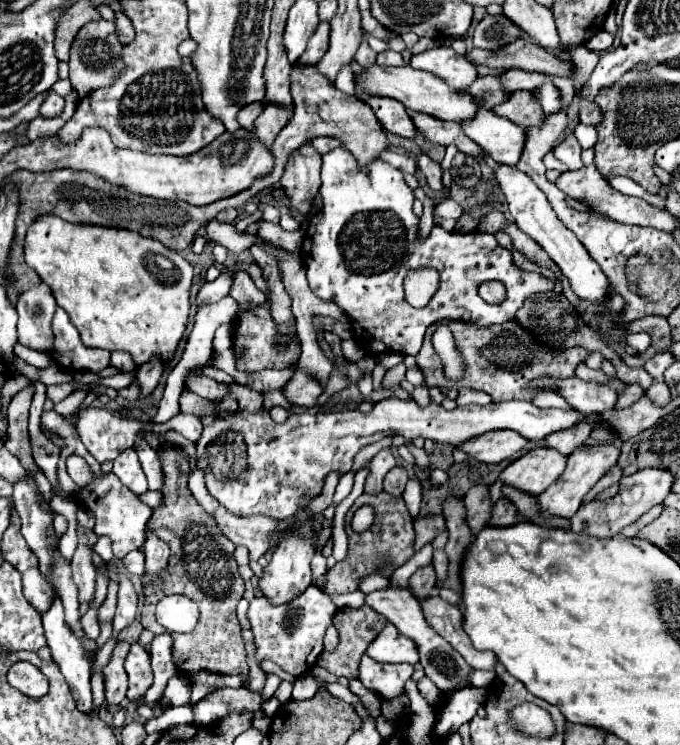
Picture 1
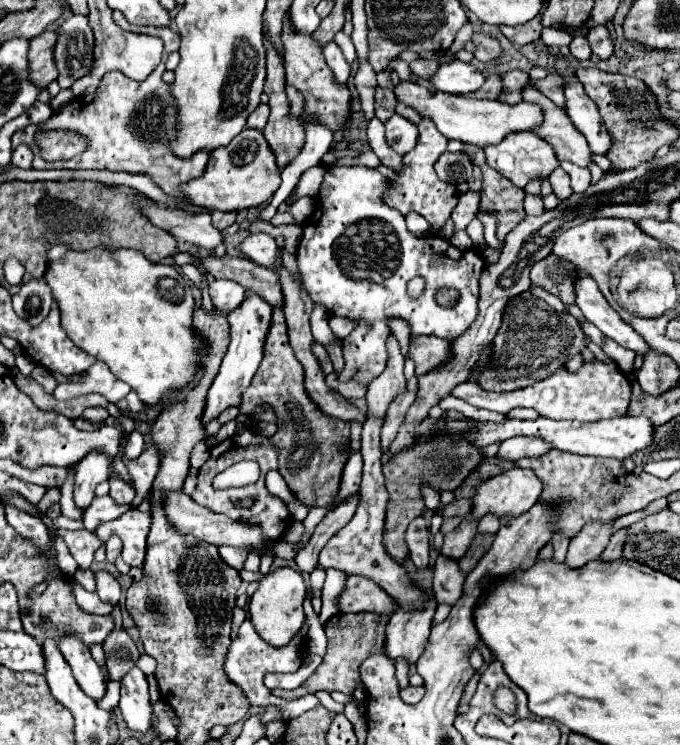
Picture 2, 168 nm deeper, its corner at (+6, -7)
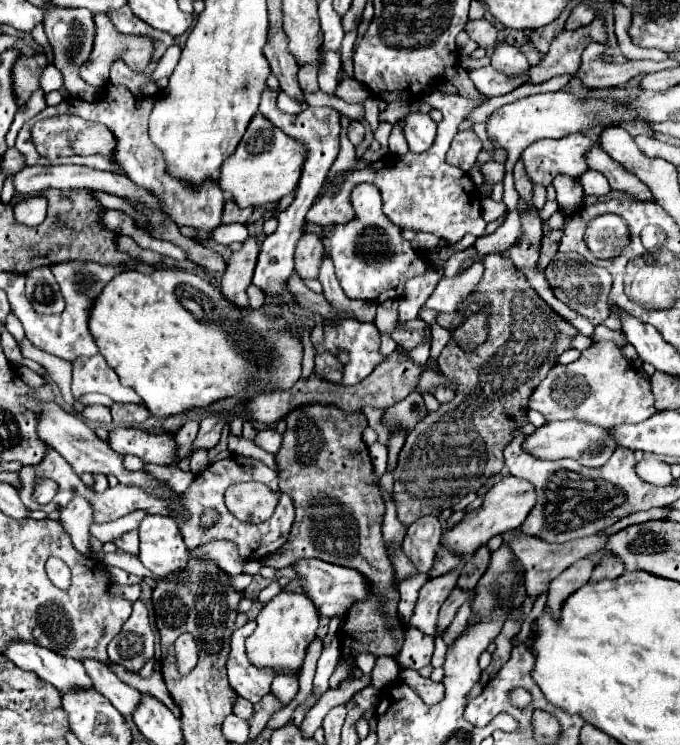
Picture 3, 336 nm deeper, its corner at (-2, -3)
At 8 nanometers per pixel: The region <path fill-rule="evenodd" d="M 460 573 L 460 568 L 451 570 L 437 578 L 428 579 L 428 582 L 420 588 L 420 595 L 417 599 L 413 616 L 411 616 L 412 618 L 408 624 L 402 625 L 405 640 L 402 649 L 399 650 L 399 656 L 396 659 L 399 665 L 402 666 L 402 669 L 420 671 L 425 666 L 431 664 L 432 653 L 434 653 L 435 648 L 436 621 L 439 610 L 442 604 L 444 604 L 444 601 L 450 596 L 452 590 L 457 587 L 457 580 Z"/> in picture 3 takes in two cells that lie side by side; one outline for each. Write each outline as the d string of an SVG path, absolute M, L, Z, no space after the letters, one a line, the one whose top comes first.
M460 568L451 570L437 578L428 579L428 582L420 588L420 595L409 622L413 627L420 629L425 635L435 637L439 610L452 590L457 587L460 573Z
M410 623L402 625L405 640L402 649L399 650L397 662L402 669L420 671L431 664L432 653L435 648L435 637L425 635L420 629Z

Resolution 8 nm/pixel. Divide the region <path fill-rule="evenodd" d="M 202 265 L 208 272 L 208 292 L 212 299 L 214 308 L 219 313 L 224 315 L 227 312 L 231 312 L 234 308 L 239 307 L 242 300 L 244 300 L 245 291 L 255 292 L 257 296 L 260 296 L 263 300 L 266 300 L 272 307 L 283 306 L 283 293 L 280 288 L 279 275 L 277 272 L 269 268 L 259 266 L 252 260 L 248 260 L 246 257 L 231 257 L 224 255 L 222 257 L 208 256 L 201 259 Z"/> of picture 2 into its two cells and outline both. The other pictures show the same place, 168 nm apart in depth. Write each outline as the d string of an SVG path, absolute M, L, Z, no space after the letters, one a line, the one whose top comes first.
M208 256L201 259L202 265L213 279L228 279L241 284L245 291L255 292L272 307L283 306L283 293L279 275L269 268L259 266L246 257Z
M209 278L208 292L214 308L224 315L239 307L245 296L245 288L228 279Z

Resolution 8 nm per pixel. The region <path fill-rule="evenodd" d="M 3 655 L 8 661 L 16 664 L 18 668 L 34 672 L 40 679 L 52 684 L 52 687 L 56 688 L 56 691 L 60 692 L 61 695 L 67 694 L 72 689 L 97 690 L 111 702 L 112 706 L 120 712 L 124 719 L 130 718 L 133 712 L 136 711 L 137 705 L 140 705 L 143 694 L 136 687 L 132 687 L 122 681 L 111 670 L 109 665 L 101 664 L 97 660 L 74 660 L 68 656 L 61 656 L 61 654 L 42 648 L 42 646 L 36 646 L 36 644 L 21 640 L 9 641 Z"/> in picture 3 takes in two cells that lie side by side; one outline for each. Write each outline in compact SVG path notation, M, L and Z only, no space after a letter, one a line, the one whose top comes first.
M9 641L3 655L18 668L34 672L40 679L52 684L61 695L72 689L94 689L82 661L61 656L42 646L28 641Z
M83 660L82 665L94 684L94 689L111 702L112 706L125 718L130 718L140 705L141 692L122 681L109 665L97 660Z

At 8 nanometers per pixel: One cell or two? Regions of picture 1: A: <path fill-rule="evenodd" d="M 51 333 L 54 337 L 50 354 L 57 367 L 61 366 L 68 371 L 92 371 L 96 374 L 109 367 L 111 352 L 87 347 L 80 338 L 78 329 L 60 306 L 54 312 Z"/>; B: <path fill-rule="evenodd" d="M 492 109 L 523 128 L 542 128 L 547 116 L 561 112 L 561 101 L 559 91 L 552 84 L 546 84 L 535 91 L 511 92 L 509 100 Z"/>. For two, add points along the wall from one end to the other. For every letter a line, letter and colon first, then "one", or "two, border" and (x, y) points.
A: one
B: two, border (534, 91), (534, 96), (547, 115)

